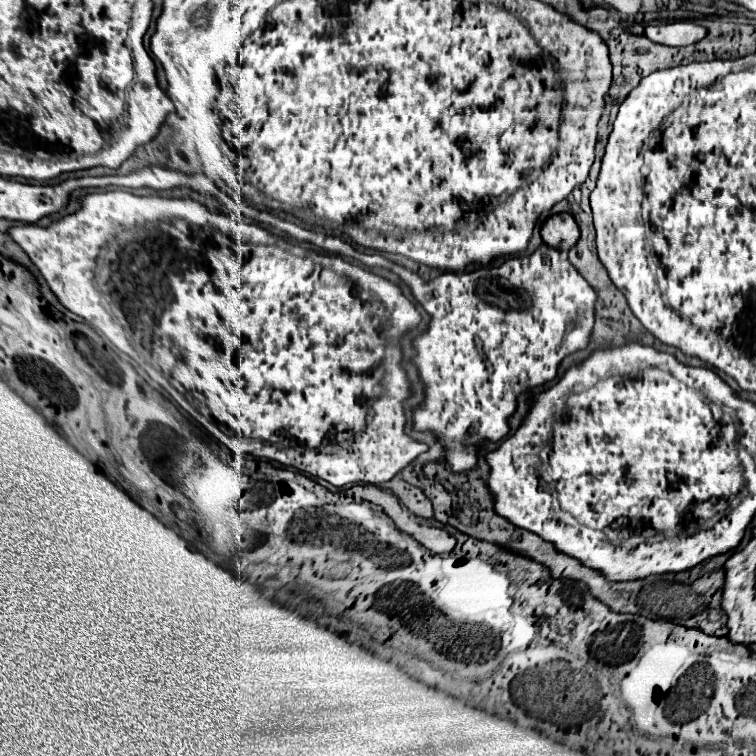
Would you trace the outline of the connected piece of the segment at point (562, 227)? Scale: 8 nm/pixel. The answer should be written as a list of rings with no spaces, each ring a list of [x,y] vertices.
[[[562,212],[562,214],[550,216],[544,222],[540,236],[548,246],[568,252],[576,244],[576,240],[580,238],[580,230],[576,228],[576,222],[572,220],[572,216],[568,212]]]

